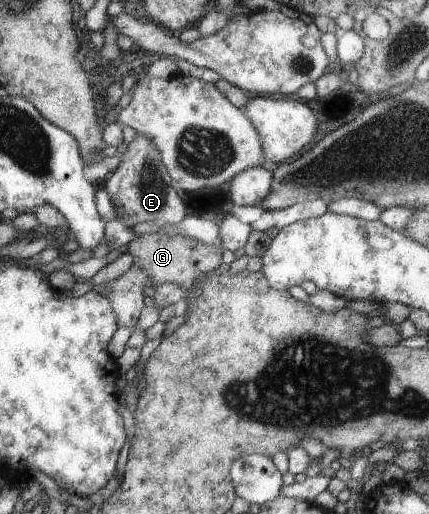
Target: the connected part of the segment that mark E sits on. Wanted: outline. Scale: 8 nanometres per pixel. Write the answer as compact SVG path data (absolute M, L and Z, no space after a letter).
M136 133L135 137L127 145L125 152L117 154L120 162L116 168L111 170L104 178L104 189L108 194L110 202L116 209L114 214L120 217L119 222L125 227L132 227L139 223L156 223L157 225L174 225L186 216L184 206L177 190L172 186L172 180L167 174L166 166L160 161L159 151L152 144L152 141L141 133Z

